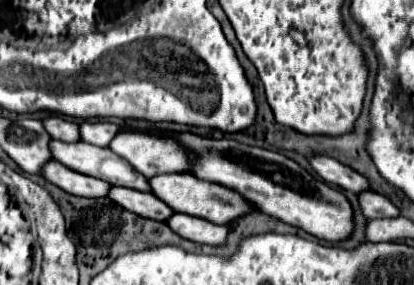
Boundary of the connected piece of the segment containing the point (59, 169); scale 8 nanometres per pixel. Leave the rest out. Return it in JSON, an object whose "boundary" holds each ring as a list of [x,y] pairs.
{"boundary":[[[53,159],[43,165],[41,177],[45,177],[49,183],[61,187],[63,191],[69,191],[71,195],[79,195],[79,197],[105,197],[107,189],[111,187],[109,183],[105,183],[101,179],[81,175]]]}

